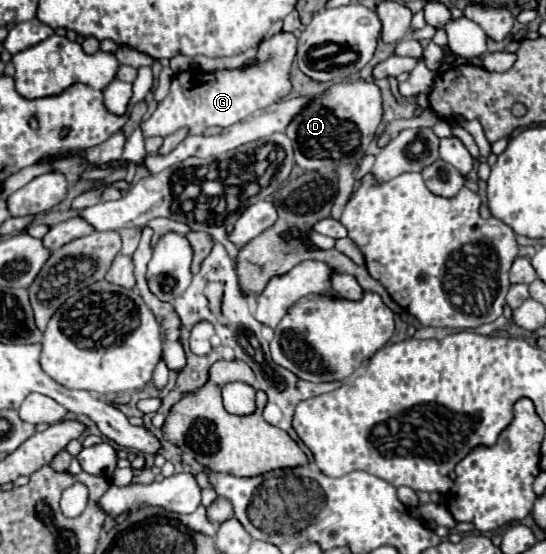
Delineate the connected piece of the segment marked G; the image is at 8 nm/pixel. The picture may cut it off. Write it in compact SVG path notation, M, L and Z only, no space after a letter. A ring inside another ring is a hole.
M278 32L274 38L264 40L258 48L256 66L250 66L246 70L218 70L210 72L212 82L210 84L198 84L192 90L184 90L178 82L178 78L172 80L170 94L158 104L156 112L140 124L144 136L168 136L176 132L178 128L190 128L190 134L202 134L208 126L220 126L228 128L246 116L250 116L254 110L270 106L274 102L280 102L290 94L290 64L296 56L296 38L288 32Z

